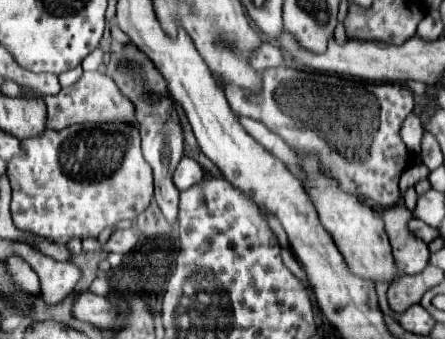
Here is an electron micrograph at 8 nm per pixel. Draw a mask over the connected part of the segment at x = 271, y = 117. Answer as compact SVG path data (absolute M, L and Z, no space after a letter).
M281 65L265 69L263 89L259 97L249 95L247 91L237 89L235 85L223 87L231 109L239 117L251 117L261 123L267 123L267 127L271 127L271 131L275 131L277 135L283 135L283 141L287 141L287 145L295 151L315 151L315 155L319 155L319 163L323 163L323 167L327 167L327 171L331 171L331 175L335 175L335 179L339 179L339 183L343 183L343 187L347 187L349 191L367 197L373 205L381 209L391 207L391 203L397 203L401 199L399 177L413 163L407 145L399 137L401 123L415 107L413 93L407 89L407 85L371 83L353 77L303 71L289 65Z

